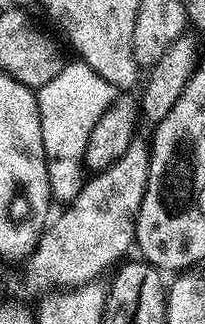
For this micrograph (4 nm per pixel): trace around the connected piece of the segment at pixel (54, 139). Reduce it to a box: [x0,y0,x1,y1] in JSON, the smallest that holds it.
[36,60,115,203]

